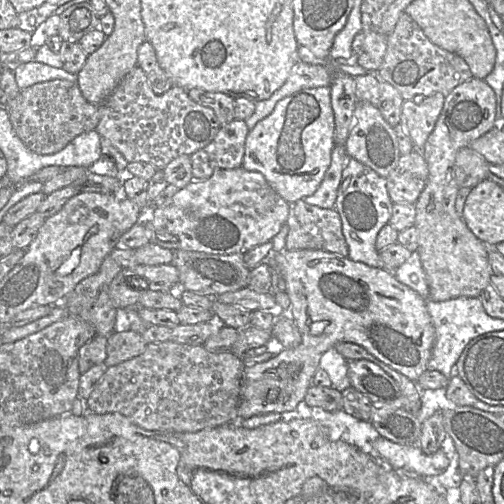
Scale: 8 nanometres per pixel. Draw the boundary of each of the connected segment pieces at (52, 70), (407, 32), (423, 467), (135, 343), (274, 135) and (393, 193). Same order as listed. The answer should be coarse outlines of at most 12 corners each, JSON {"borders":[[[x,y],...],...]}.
{"borders":[[[37,61],[14,71],[20,90],[56,79],[78,81],[77,74]],[[405,11],[376,73],[404,101],[473,78]],[[379,437],[372,443],[381,464],[436,476],[449,466],[440,448],[418,445]],[[132,330],[107,337],[107,367],[142,354],[148,343]],[[330,87],[281,99],[242,167],[288,203],[314,194],[335,146]],[[421,151],[401,155],[385,178],[391,201],[415,205],[427,183]]]}

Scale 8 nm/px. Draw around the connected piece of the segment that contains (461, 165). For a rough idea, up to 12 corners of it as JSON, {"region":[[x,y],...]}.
{"region":[[469,146],[454,160],[459,188],[487,178],[487,161]]}

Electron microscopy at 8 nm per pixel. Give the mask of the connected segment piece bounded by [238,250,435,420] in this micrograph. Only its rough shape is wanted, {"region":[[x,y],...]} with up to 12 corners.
{"region":[[284,250],[297,347],[246,366],[238,420],[294,413],[324,353],[417,383],[435,328],[393,272]]}

